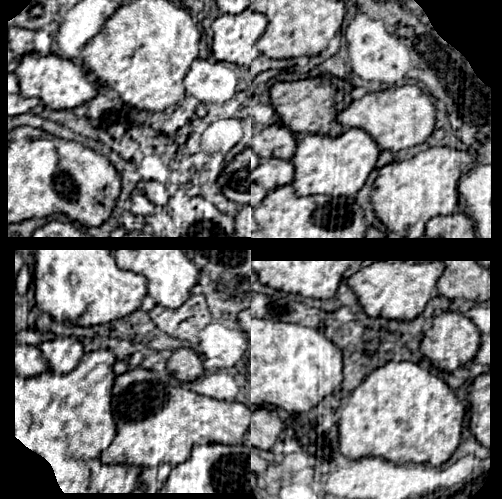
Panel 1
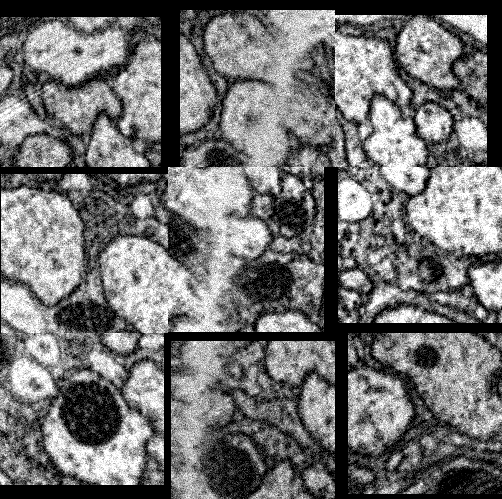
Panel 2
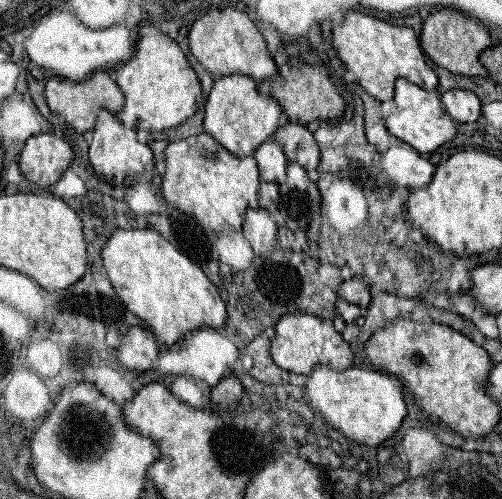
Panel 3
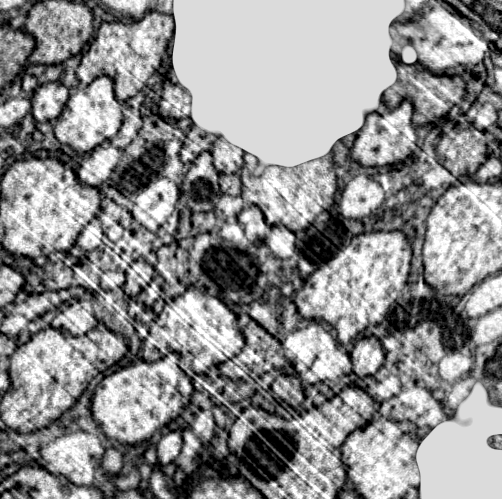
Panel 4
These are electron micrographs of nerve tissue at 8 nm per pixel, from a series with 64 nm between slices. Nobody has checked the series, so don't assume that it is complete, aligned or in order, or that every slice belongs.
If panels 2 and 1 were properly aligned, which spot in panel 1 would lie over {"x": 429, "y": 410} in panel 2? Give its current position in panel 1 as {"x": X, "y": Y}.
{"x": 23, "y": 216}

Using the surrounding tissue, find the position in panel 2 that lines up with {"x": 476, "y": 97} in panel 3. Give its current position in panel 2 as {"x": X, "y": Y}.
{"x": 449, "y": 111}

